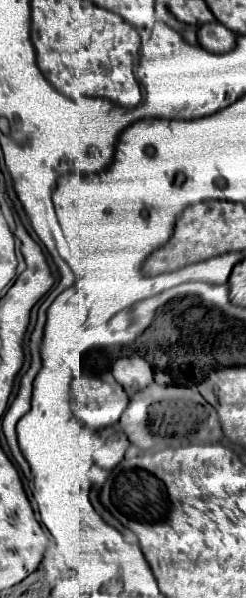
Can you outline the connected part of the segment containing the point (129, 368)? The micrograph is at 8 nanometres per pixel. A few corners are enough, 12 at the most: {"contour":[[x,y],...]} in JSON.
{"contour":[[123,357],[111,369],[131,395],[153,381],[143,357]]}

